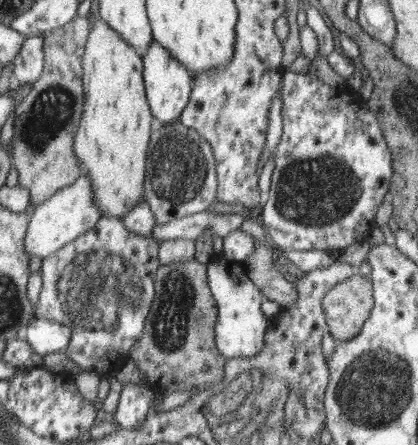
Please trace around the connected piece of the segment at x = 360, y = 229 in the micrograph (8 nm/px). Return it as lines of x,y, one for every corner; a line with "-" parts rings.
285,70
283,79
281,80
282,86
282,116
283,116
283,133
280,142
276,146
274,156
274,172
271,176
271,187
269,198
264,206
260,206
265,234
268,241
275,249
280,248
290,251
316,251
320,250
328,252
332,256
336,252
344,248
350,247
354,243
368,240
370,238
371,230
375,226
376,211
378,206
382,204
385,199
385,194
390,192
391,180
393,174
392,168
392,153
390,152
386,139
383,137
382,127
376,115
370,110
368,102
365,102
360,95
354,95
353,98
347,96
341,98
338,96
333,87
320,82
316,76
306,73
295,73
290,70

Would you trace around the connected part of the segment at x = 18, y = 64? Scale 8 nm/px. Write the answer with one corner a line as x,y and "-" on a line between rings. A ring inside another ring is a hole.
30,37
26,39
23,50
13,62
13,73
21,84
33,83
43,74
43,64
46,62
43,52
43,39

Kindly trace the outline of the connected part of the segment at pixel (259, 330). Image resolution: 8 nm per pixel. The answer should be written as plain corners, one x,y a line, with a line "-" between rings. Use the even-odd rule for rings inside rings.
222,256
207,266
207,278
216,302
219,304
219,322
215,323
215,343
226,359
250,358
259,355
267,343
267,328
270,319
264,315
261,305
263,292
249,279
246,267
241,262
226,261

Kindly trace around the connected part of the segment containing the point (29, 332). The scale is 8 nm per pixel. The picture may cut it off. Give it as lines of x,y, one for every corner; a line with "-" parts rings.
36,318
25,329
24,338
36,353
42,355
64,351
71,342
72,329
56,321

